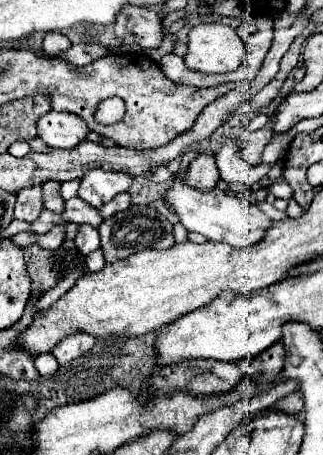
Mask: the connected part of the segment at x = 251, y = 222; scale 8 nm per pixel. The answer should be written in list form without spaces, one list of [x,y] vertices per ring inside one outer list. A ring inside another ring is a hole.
[[[185,152],[183,154],[183,162],[181,162],[181,170],[179,176],[173,180],[171,188],[163,192],[163,196],[169,198],[169,204],[173,206],[173,210],[177,212],[181,224],[189,230],[189,232],[199,232],[203,234],[207,240],[213,242],[225,242],[231,248],[251,248],[257,242],[261,242],[265,238],[265,232],[271,228],[271,218],[267,218],[257,206],[243,202],[235,196],[223,194],[219,188],[211,190],[207,194],[199,194],[199,190],[191,190],[189,186],[183,184],[181,174],[187,170],[189,162],[195,160],[195,156],[199,156],[199,152]]]

